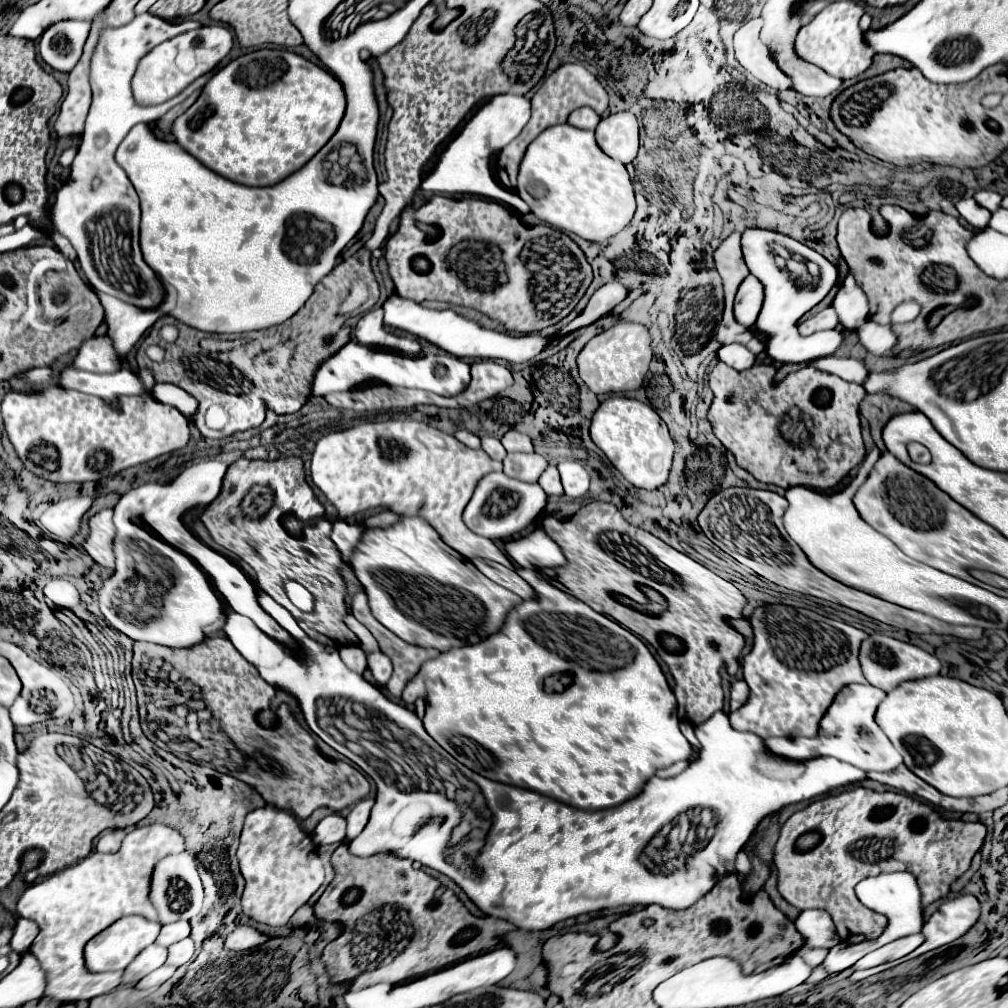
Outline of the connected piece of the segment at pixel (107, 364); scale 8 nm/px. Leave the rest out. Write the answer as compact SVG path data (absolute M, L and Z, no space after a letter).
M91 337L89 341L85 341L71 365L75 369L95 373L109 373L121 369L121 361L117 359L117 353L109 337Z

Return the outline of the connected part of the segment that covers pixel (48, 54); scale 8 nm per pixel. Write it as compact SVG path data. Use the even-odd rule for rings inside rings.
M59 21L51 25L39 43L39 53L55 71L69 73L83 51L91 25L85 21Z

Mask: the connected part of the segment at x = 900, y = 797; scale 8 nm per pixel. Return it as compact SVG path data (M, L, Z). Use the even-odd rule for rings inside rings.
M851 789L839 795L829 795L825 799L813 801L801 811L795 811L781 827L779 841L775 845L775 865L779 869L779 893L795 905L799 911L803 909L825 909L835 921L837 935L845 943L859 943L865 939L877 939L885 927L887 917L867 909L855 895L855 885L869 875L889 873L889 871L909 871L915 875L921 889L921 903L927 907L929 903L943 899L949 893L949 887L955 879L959 879L971 865L973 855L979 851L985 839L983 823L967 823L955 819L943 819L939 813L905 793L877 793L871 789ZM811 835L813 841L805 843L801 837Z

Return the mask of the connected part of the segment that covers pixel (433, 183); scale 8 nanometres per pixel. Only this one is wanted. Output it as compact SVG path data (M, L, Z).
M495 95L461 129L461 133L439 155L435 169L423 179L421 189L433 193L467 193L509 205L517 213L529 213L529 205L514 191L505 189L491 173L491 157L509 145L509 95Z

